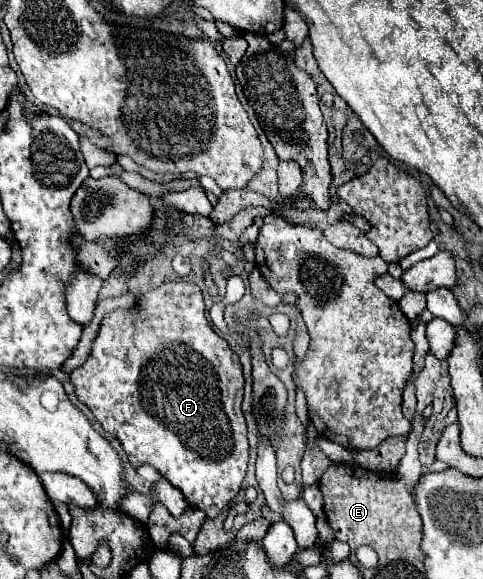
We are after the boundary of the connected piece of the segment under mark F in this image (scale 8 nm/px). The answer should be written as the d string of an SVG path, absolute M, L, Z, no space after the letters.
M166 282L160 288L138 296L136 304L130 310L118 308L118 310L106 314L104 320L102 320L100 332L98 332L98 336L96 336L96 340L92 344L90 358L80 368L76 368L70 374L70 382L74 386L74 392L76 392L78 400L82 404L86 404L90 408L90 412L96 416L96 420L100 422L100 426L122 444L122 448L124 448L132 468L140 468L142 464L154 466L172 486L182 490L182 494L186 496L186 500L188 500L188 504L192 508L204 510L208 518L216 518L222 512L222 508L238 494L238 490L242 486L242 480L246 476L246 466L248 466L246 420L244 420L244 414L240 410L240 404L242 404L242 386L244 386L242 364L238 360L238 354L228 346L228 342L224 338L220 338L210 328L210 322L204 316L202 292L198 290L196 284L192 284L192 282Z

